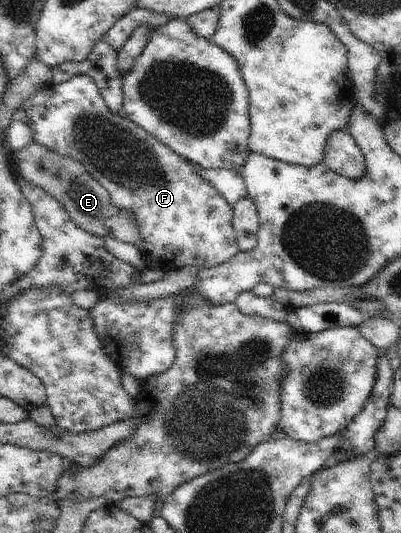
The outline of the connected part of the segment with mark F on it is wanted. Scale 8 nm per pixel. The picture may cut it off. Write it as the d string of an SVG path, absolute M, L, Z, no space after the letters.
M76 75L63 83L48 82L41 90L36 89L19 106L20 111L27 113L31 142L41 144L61 157L81 162L86 172L105 186L112 204L118 206L121 213L132 213L134 209L141 234L141 242L134 246L143 254L144 268L173 270L188 265L210 268L238 253L237 234L232 225L233 206L211 182L197 173L195 163L162 144L125 115L110 111L98 89L89 75Z

